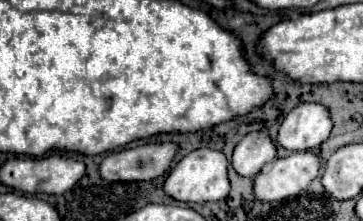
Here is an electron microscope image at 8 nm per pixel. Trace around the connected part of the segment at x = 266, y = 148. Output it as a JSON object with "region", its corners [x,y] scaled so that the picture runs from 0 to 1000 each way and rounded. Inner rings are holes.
{"region":[[[683,602],[639,692],[639,756],[667,801],[700,801],[716,765],[760,719],[760,665],[738,602]]]}

